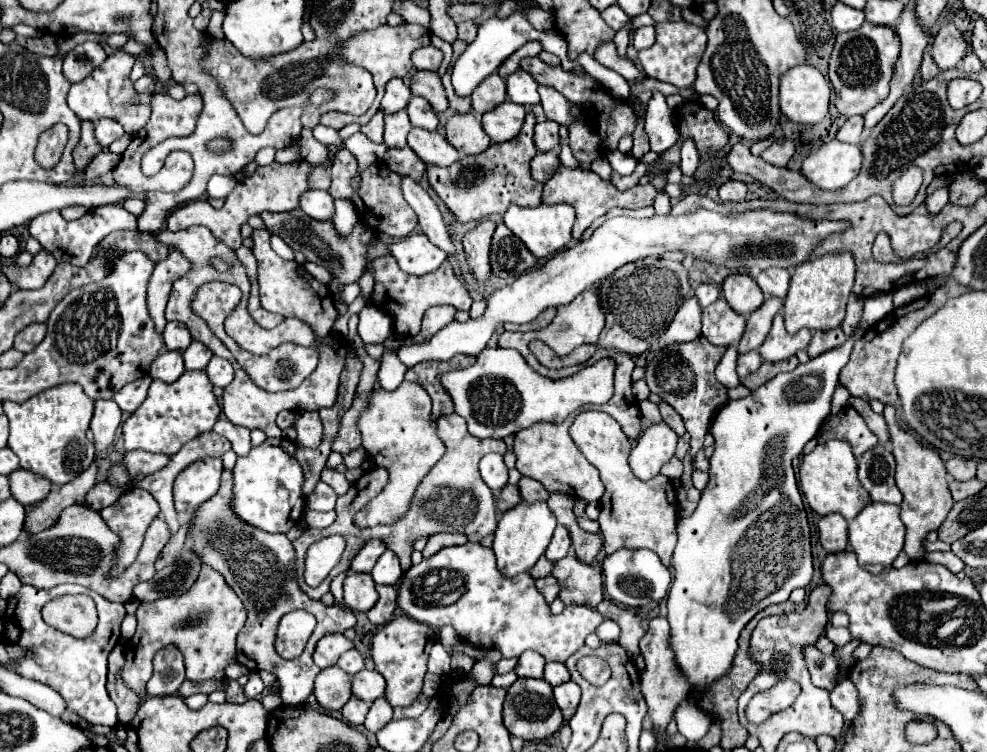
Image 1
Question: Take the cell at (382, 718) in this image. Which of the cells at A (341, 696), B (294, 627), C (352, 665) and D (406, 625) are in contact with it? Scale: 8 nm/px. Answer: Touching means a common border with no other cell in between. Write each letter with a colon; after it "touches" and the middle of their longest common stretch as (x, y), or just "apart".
A: apart
B: apart
C: apart
D: touches (388, 703)

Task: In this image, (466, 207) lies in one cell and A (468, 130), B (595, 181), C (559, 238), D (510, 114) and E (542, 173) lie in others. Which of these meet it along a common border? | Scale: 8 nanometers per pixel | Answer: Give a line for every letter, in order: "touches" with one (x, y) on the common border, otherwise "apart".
A: touches (477, 154)
B: touches (541, 194)
C: touches (519, 205)
D: touches (516, 135)
E: touches (531, 174)

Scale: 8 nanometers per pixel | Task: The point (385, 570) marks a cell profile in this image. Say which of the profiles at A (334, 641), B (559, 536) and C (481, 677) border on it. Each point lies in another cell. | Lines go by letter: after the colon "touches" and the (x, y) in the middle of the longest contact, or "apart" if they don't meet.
A: apart
B: apart
C: apart

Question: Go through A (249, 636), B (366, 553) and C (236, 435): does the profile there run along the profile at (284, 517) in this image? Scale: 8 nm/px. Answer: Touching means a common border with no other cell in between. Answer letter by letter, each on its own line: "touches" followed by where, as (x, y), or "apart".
A: touches (243, 519)
B: apart
C: touches (247, 454)

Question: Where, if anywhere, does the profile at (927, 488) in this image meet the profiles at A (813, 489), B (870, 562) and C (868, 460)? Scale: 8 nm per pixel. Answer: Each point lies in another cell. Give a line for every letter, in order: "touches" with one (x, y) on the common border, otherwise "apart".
A: apart
B: touches (903, 525)
C: touches (894, 474)

